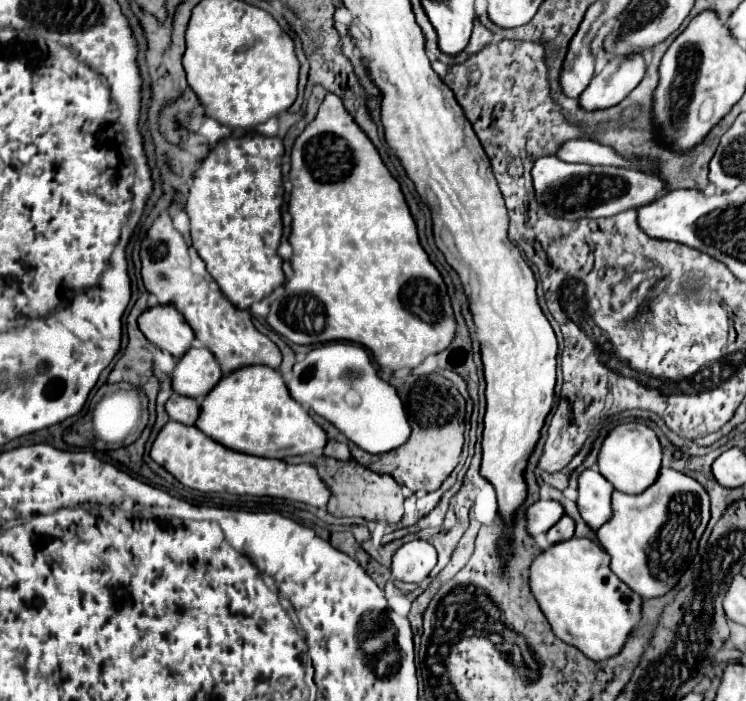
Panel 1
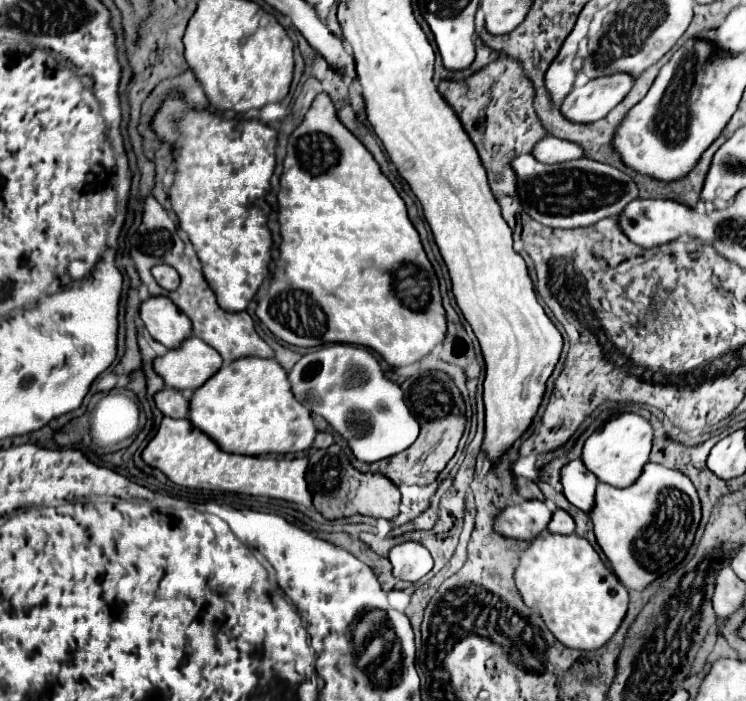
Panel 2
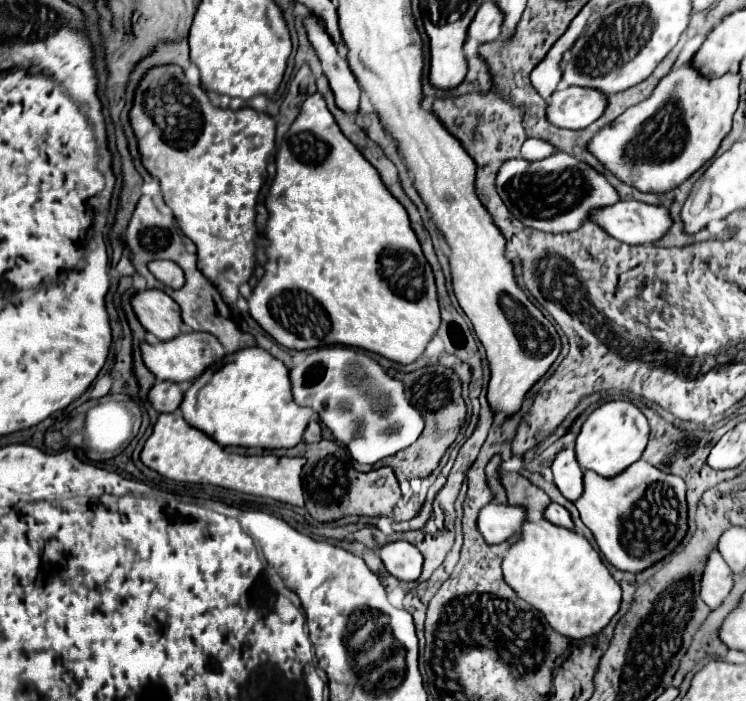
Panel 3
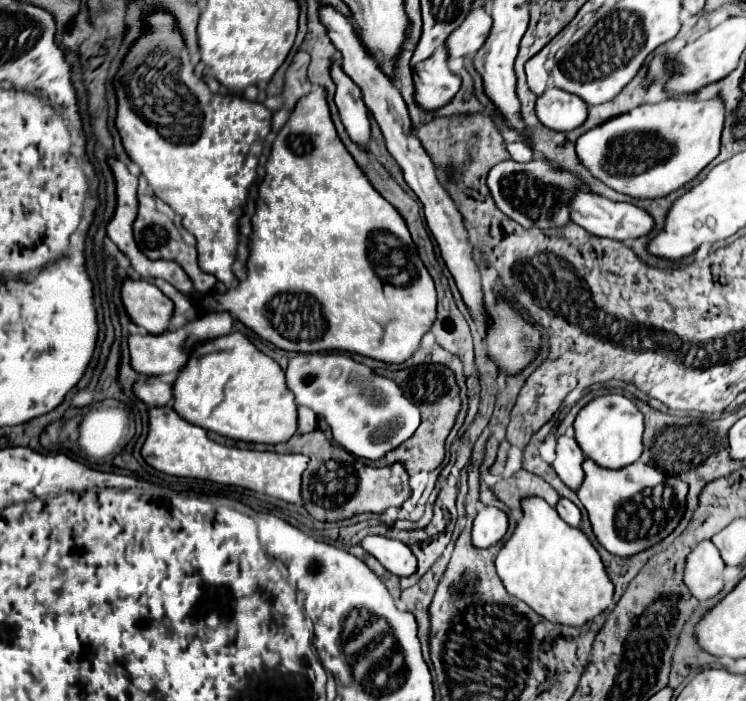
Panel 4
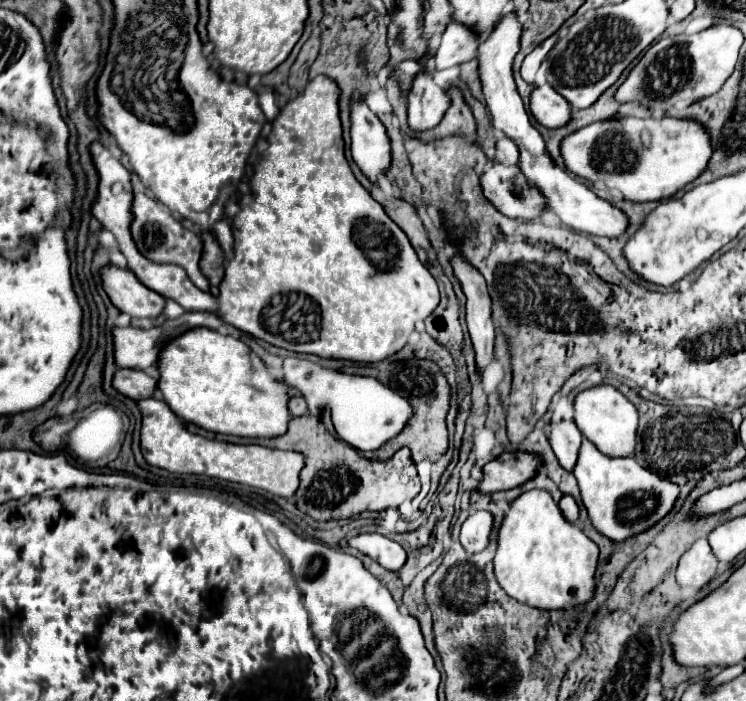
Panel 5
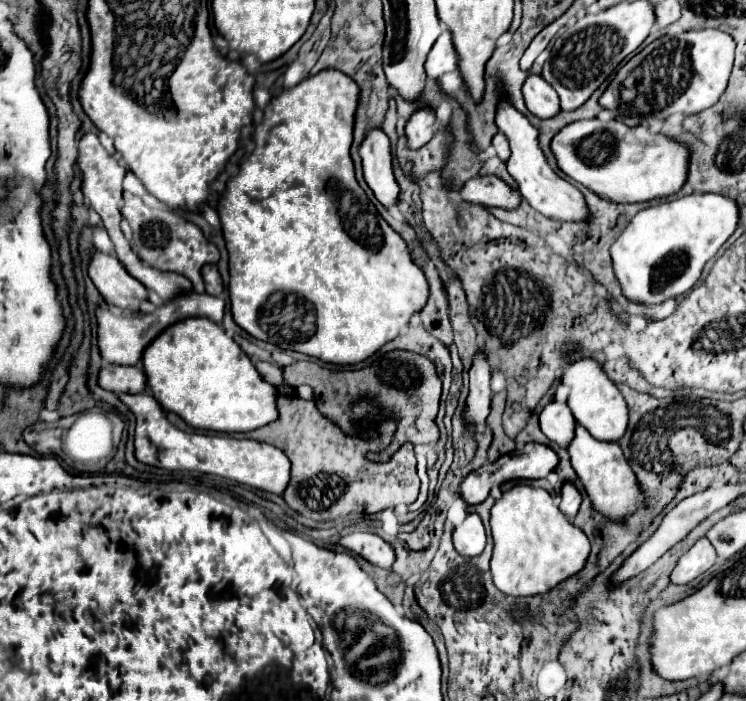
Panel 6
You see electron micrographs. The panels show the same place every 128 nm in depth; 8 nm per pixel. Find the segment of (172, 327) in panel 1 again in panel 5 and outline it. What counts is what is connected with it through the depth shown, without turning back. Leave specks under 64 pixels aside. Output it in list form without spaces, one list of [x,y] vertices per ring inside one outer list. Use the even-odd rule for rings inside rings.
[[[106,266],[102,270],[102,280],[106,294],[110,296],[112,304],[120,308],[120,312],[138,320],[156,320],[162,316],[166,298],[146,288],[130,270]]]

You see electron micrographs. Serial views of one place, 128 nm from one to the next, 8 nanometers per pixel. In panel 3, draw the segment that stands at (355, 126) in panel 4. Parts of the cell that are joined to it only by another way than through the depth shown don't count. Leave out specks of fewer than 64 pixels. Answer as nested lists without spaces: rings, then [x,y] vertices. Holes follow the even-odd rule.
[[[306,14],[302,24],[306,28],[312,48],[316,50],[316,54],[322,62],[322,70],[324,70],[326,78],[330,80],[330,88],[336,96],[338,108],[342,108],[348,114],[354,114],[358,110],[360,88],[358,88],[358,82],[356,82],[346,58],[340,56],[336,42],[332,38],[328,38],[328,32],[324,32],[324,28],[320,28],[320,20],[316,20],[312,14]]]

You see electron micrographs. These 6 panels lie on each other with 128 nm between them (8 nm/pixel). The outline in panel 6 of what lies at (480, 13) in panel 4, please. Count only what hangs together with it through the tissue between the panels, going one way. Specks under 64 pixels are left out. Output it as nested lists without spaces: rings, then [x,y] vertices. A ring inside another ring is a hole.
[[[444,30],[428,54],[426,74],[428,78],[440,78],[442,74],[452,72],[456,68],[458,68],[458,54],[452,44],[452,34]]]

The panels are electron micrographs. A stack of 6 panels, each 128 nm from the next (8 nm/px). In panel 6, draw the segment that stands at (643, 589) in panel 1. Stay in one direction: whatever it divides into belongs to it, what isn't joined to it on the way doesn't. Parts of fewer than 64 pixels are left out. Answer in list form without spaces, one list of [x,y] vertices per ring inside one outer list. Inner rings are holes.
[[[576,426],[576,436],[568,448],[568,454],[572,460],[572,468],[578,474],[578,480],[582,482],[588,498],[592,500],[592,508],[602,512],[604,518],[626,520],[628,516],[632,516],[632,512],[648,508],[648,494],[644,492],[644,488],[640,488],[636,474],[620,452],[620,444],[600,442],[592,438],[586,428]]]

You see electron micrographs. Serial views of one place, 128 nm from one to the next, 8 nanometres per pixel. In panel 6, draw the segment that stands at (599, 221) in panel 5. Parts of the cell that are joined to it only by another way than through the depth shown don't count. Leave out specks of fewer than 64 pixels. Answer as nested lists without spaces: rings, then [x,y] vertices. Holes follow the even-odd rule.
[[[498,82],[498,94],[500,94],[500,100],[498,100],[498,110],[496,110],[496,126],[498,126],[500,132],[506,134],[508,142],[510,142],[512,156],[506,162],[506,166],[508,166],[510,176],[516,180],[522,196],[528,200],[528,204],[534,210],[538,210],[540,214],[544,214],[548,218],[554,218],[554,220],[560,220],[560,222],[590,220],[590,212],[588,212],[588,204],[586,204],[584,194],[576,186],[572,186],[568,180],[562,180],[550,168],[550,164],[546,162],[546,156],[540,148],[536,128],[528,122],[528,118],[518,108],[514,108],[514,104],[508,98],[508,92],[506,92],[502,82]]]

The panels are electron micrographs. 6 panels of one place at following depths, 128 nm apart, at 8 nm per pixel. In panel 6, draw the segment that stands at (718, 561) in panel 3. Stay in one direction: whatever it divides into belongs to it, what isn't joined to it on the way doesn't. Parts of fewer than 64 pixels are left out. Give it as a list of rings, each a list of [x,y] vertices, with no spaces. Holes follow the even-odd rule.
[[[700,538],[676,564],[672,572],[674,584],[690,584],[698,576],[702,576],[706,570],[710,570],[716,562],[716,552],[712,544],[706,538]]]

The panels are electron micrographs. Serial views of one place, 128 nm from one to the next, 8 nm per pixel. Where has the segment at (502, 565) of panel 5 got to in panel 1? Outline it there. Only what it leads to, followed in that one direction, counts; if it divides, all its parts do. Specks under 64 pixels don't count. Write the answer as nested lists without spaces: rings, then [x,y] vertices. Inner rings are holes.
[[[572,538],[568,542],[560,542],[544,550],[530,568],[530,586],[532,594],[536,596],[544,616],[548,618],[554,634],[578,648],[584,656],[596,662],[604,662],[612,656],[618,656],[636,624],[642,616],[644,598],[632,592],[612,570],[610,570],[610,556],[600,548],[596,542],[588,538]]]

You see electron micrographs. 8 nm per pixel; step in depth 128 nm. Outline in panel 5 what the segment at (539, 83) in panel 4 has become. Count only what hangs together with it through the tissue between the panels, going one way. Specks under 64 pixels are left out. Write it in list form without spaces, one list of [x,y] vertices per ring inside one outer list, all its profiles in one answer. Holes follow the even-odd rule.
[[[554,34],[552,38],[548,38],[546,42],[542,42],[540,46],[536,46],[536,48],[524,58],[524,62],[522,62],[522,78],[524,78],[528,84],[534,84],[536,72],[538,72],[542,60],[544,60],[544,56],[546,56],[546,54],[550,52],[550,48],[554,46],[554,42],[556,42],[556,34]]]

